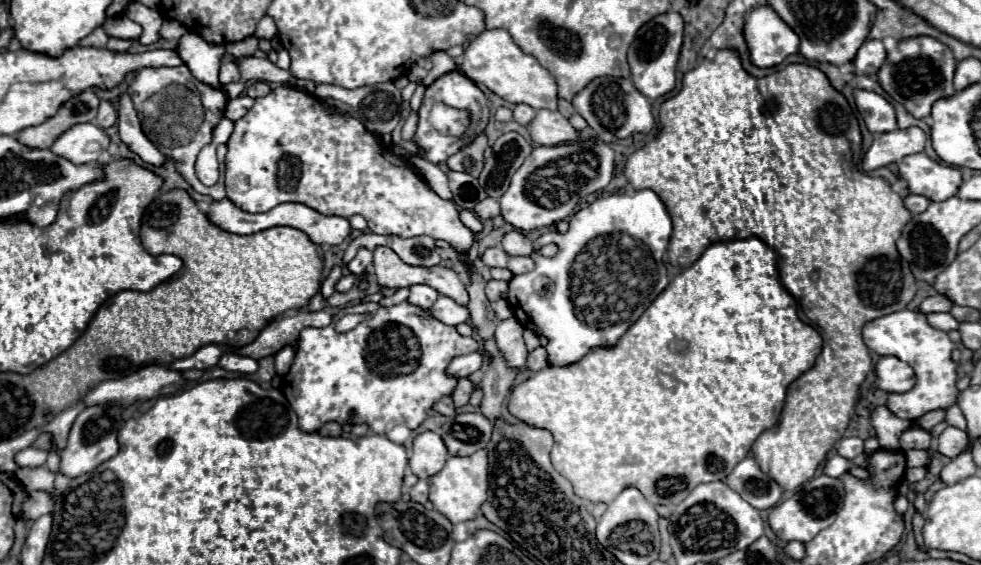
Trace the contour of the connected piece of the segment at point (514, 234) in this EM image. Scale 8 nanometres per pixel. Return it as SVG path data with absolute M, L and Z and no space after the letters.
M519 230L507 232L507 234L503 236L501 244L503 244L503 248L505 248L505 252L507 252L509 256L529 256L529 254L533 252L531 240L529 240L523 232L519 232Z

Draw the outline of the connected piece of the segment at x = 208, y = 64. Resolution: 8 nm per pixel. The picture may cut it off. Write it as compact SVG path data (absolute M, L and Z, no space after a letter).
M187 32L181 36L177 52L197 80L211 84L213 88L223 88L223 84L219 84L219 66L225 54L223 44L211 44L205 42L199 34Z

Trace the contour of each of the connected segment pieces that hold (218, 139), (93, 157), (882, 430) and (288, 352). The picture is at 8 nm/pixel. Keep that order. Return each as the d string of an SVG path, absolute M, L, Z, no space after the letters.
M223 118L223 120L215 126L215 132L213 132L213 144L225 144L225 142L229 140L231 132L233 132L233 122L227 120L227 118Z
M75 124L51 144L55 156L63 156L73 164L95 164L109 146L109 136L95 124Z
M877 406L871 412L871 426L877 432L877 440L881 448L899 450L899 436L903 430L911 426L911 422L897 418L893 412L889 412L887 406Z
M285 346L283 350L279 350L275 354L275 368L277 368L279 376L285 376L289 372L289 366L291 366L293 358L295 358L295 350L291 346Z

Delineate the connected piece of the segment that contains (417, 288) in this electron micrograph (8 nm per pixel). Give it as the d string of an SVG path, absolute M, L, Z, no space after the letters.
M415 284L409 288L409 298L407 302L413 304L413 306L419 306L419 308L429 308L435 300L437 300L437 290L433 290L431 286L425 286L425 284Z

